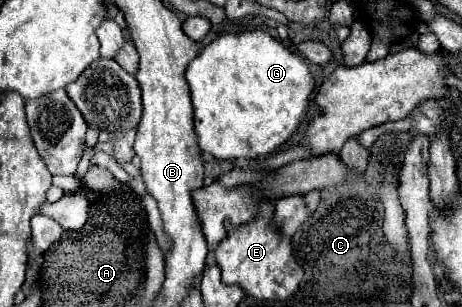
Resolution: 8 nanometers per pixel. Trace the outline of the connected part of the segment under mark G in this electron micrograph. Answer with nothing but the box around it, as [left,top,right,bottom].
[185,30,315,160]

